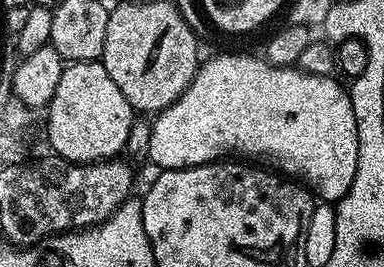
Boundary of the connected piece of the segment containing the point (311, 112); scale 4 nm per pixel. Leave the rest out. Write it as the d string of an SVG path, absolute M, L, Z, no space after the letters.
M218 54L207 62L205 59L199 65L198 71L194 73L194 79L190 82L188 89L167 110L161 111L153 119L150 127L149 161L154 161L162 170L182 170L185 166L214 162L225 159L227 156L241 156L246 160L257 160L259 163L269 164L275 171L305 184L323 203L337 204L346 195L348 188L352 188L352 180L356 177L358 141L356 140L356 116L352 116L352 104L347 87L341 86L336 79L337 77L324 74L306 74L294 66L273 66L271 62L266 61L265 57L253 58L250 54Z

